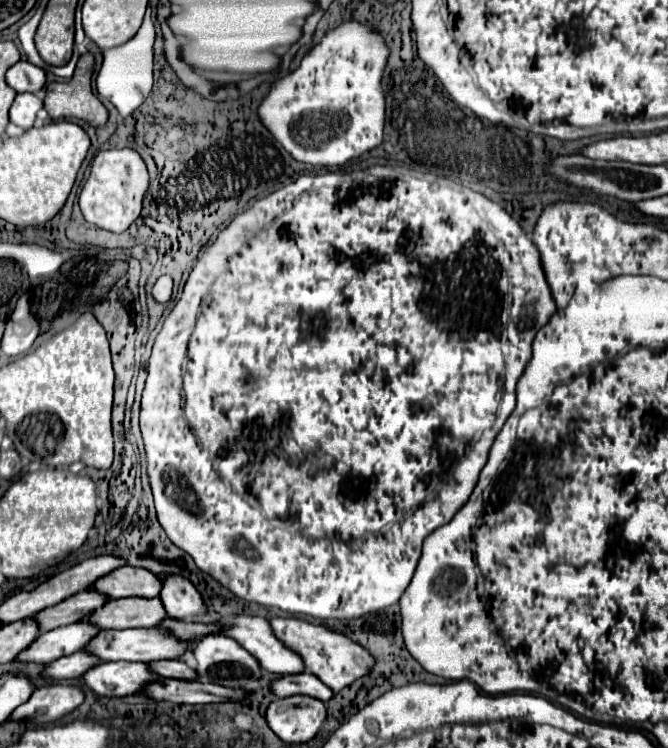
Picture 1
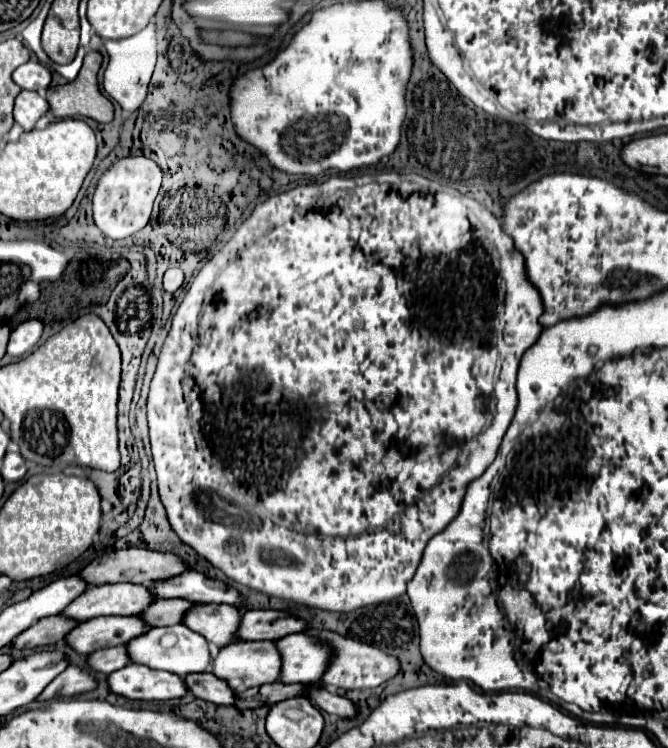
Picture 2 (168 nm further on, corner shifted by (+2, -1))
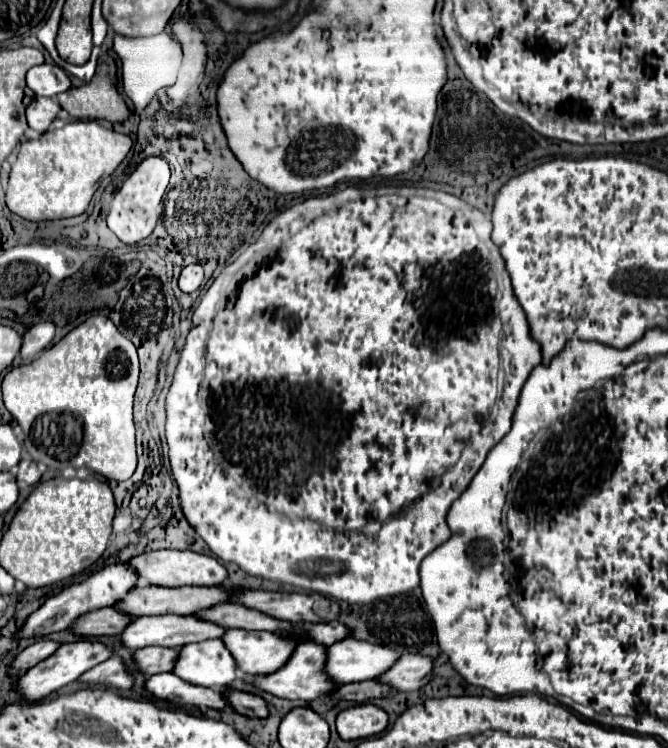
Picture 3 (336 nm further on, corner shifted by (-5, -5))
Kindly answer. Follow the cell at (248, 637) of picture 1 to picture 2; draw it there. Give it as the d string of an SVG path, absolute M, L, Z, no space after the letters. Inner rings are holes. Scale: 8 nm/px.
M290 634L276 640L282 660L280 682L292 684L316 684L324 676L324 670L332 664L334 650L330 642L322 642L308 634Z

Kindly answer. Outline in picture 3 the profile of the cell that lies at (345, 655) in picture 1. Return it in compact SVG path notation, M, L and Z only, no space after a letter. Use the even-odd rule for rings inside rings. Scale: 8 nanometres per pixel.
M403 654L387 672L379 676L377 682L393 688L395 692L411 692L429 682L431 668L431 658L421 654Z

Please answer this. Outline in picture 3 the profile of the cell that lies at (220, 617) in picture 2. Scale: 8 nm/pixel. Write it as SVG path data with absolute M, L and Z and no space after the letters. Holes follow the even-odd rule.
M229 628L223 634L223 644L237 662L243 674L267 674L287 662L295 642L279 638L273 632L249 632Z

